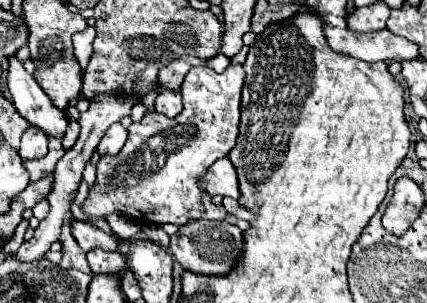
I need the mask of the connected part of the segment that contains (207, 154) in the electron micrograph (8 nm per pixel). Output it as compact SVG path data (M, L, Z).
M194 66L184 82L184 110L172 120L162 122L162 114L148 112L140 122L132 122L128 128L128 140L124 144L124 150L116 156L102 156L96 164L96 184L90 188L82 212L86 218L102 218L110 214L124 214L130 216L136 222L144 224L176 224L184 226L190 220L224 220L226 210L222 206L214 206L210 194L204 194L196 182L198 178L216 162L218 158L224 158L230 154L230 150L236 144L238 136L238 124L240 124L240 90L244 84L244 70L242 66L228 66L222 74L216 74L208 66Z

